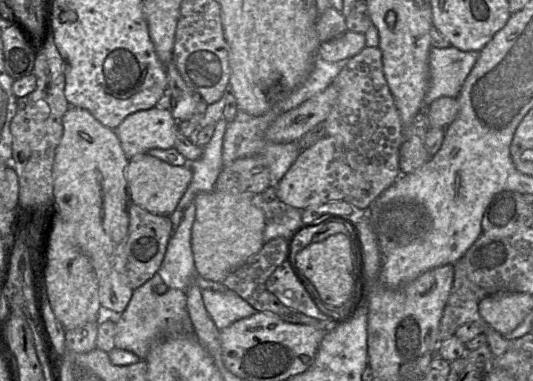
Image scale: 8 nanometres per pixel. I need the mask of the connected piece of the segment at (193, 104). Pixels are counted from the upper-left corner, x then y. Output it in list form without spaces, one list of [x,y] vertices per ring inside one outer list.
[[[173,59],[166,66],[167,89],[170,90],[170,111],[176,121],[188,120],[197,125],[207,104],[201,96],[187,86],[178,72]]]

